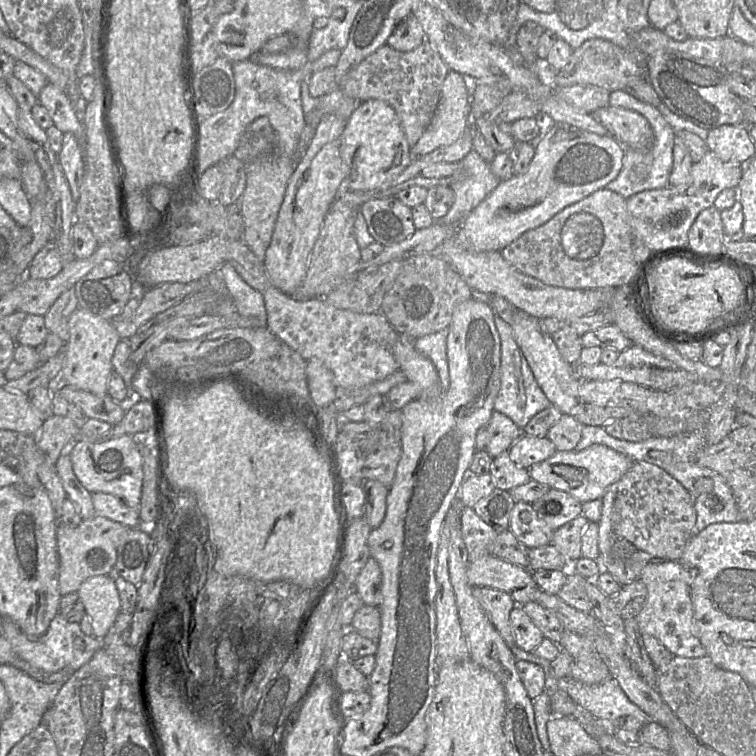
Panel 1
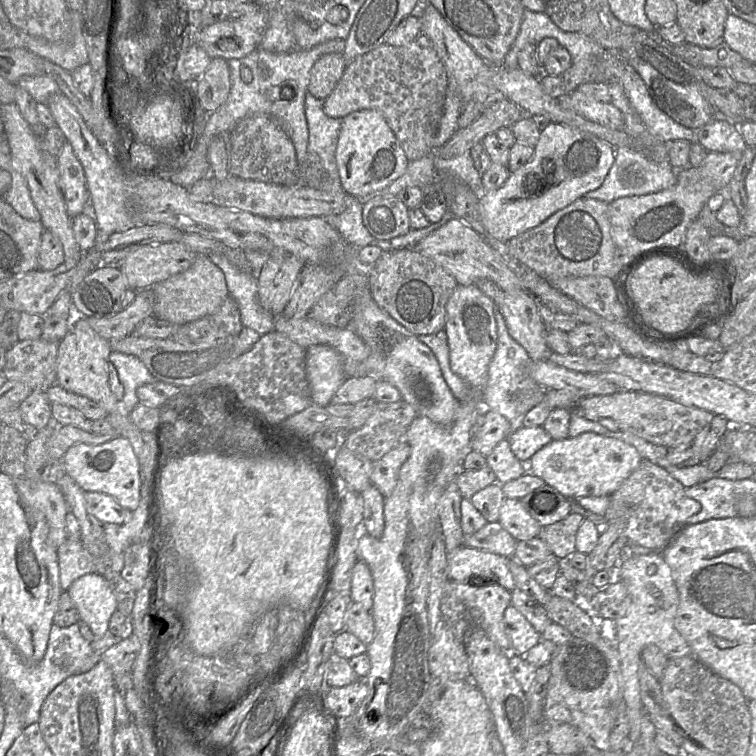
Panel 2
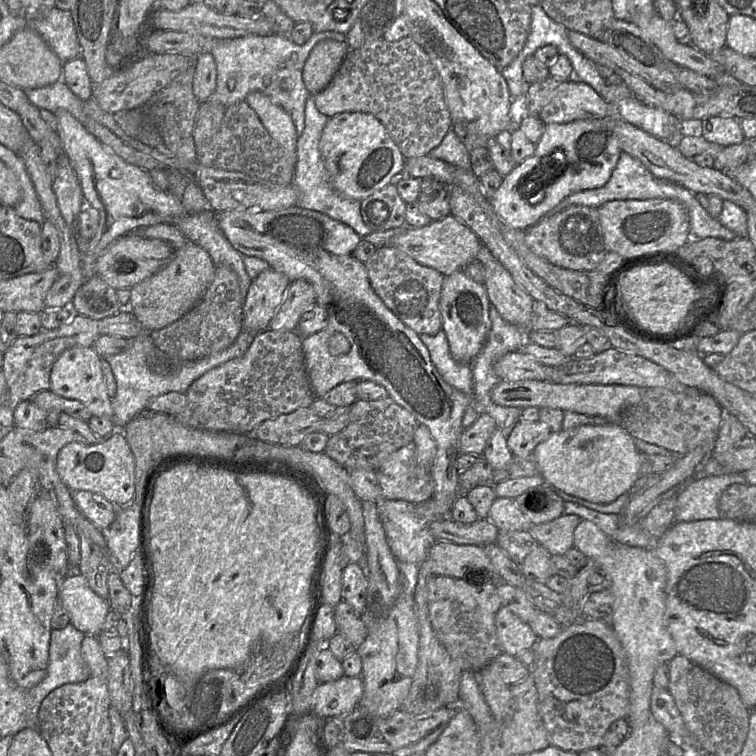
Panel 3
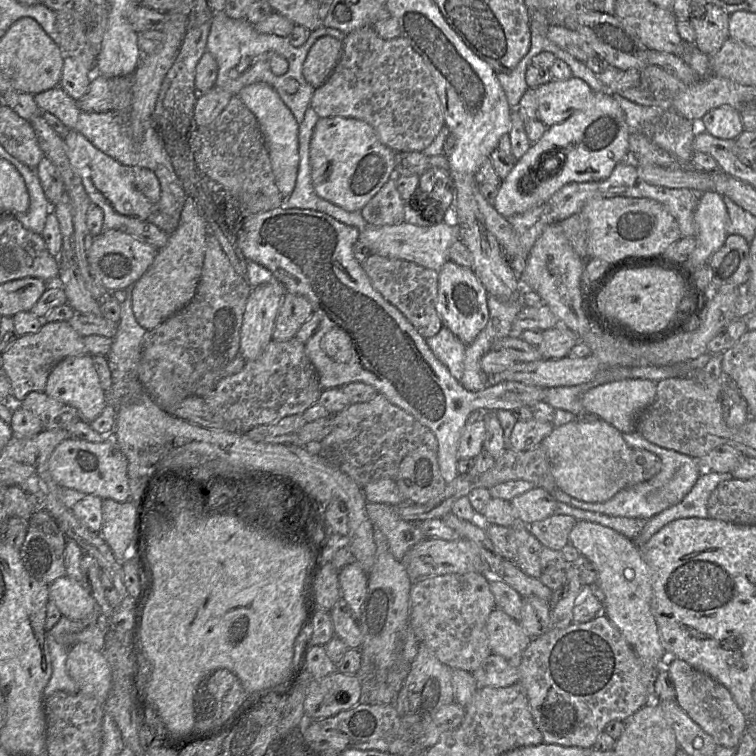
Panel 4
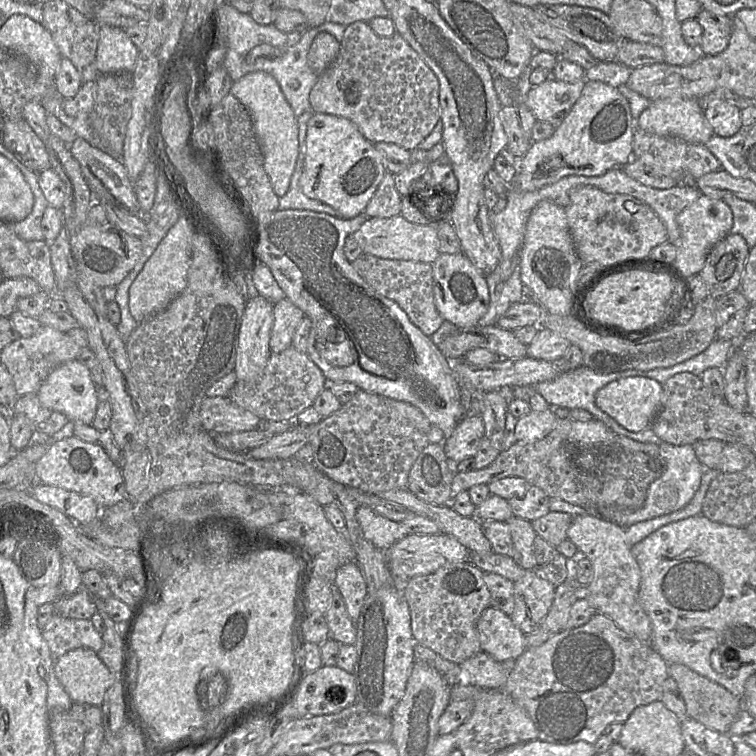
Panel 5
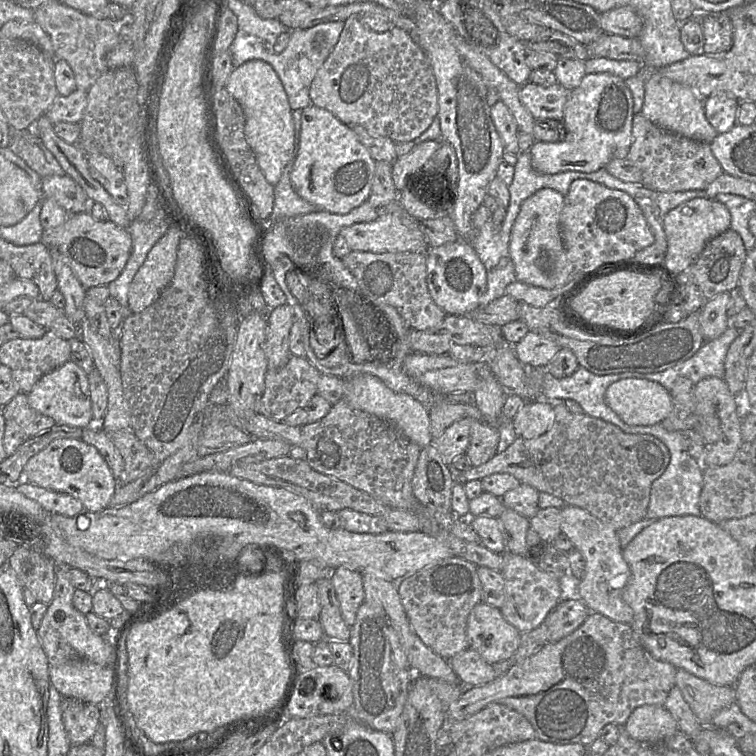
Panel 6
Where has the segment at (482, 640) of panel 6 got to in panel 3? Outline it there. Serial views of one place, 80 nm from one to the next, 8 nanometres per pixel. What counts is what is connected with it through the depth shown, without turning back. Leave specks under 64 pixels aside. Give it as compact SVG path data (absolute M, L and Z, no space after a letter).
M502 606L497 611L495 626L502 653L513 657L533 648L539 639L529 624L521 620L506 606Z

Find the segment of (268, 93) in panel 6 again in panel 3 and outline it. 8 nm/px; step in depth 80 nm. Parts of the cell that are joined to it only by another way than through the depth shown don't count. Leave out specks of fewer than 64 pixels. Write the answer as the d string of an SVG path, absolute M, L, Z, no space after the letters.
M251 92L245 102L257 113L290 165L297 163L298 134L291 116L261 92Z

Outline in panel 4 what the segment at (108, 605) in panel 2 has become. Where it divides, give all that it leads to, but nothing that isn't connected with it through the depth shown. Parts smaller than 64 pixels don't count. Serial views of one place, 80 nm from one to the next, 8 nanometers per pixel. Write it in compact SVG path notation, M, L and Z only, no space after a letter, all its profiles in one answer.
M66 575L53 581L48 588L49 601L54 602L61 614L71 620L97 618L101 614L88 591L78 581Z

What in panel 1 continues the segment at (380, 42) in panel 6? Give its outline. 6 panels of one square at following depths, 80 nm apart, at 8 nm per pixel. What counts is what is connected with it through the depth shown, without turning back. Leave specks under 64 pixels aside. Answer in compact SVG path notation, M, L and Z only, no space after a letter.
M426 40L409 52L400 52L385 45L348 73L339 88L346 96L361 103L382 100L390 105L399 119L409 146L413 147L432 121L448 73L449 68Z

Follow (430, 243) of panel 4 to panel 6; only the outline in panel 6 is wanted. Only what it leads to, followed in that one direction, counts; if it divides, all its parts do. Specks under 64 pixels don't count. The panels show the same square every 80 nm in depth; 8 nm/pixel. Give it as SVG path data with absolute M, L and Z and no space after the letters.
M380 214L374 221L344 227L339 235L345 239L351 251L426 255L430 248L419 230L406 227L391 214Z

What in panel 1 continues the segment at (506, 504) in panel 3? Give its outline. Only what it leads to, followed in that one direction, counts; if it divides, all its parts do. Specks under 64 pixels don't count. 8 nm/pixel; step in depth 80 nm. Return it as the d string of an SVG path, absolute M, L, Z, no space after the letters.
M521 501L511 511L509 530L528 549L550 544L553 536L553 530L531 504Z

